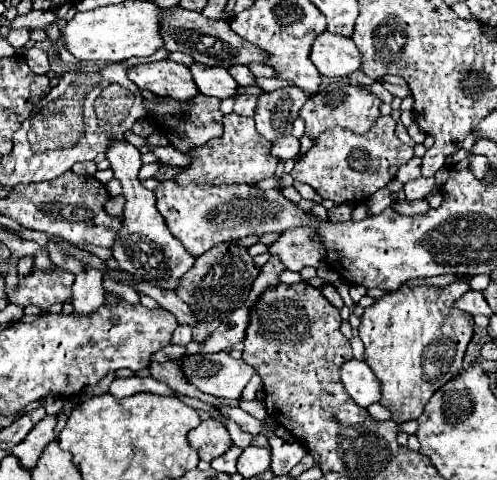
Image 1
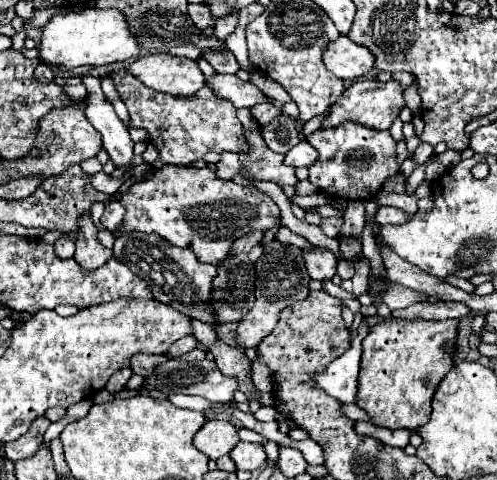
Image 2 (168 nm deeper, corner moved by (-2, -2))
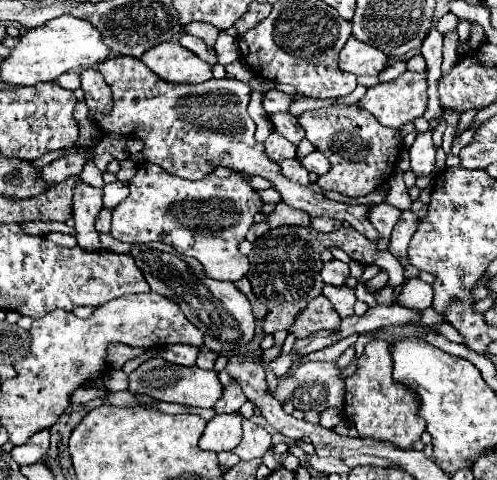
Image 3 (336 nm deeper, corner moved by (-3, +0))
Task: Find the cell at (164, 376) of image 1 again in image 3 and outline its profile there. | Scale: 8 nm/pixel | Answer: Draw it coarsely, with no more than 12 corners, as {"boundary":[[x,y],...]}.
{"boundary":[[125,344],[109,346],[109,364],[119,370],[125,362],[145,354]]}

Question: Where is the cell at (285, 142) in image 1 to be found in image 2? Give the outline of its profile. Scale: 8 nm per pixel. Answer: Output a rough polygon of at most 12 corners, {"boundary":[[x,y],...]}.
{"boundary":[[300,142],[286,154],[284,164],[308,168],[318,160],[308,142]]}

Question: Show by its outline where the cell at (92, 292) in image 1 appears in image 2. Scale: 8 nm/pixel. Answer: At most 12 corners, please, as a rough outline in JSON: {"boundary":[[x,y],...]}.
{"boundary":[[80,216],[74,260],[84,270],[112,258],[104,248],[92,216]]}

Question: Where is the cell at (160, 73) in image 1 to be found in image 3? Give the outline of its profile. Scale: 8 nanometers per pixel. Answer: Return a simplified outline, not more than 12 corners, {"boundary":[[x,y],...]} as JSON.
{"boundary":[[175,42],[153,46],[141,60],[171,84],[201,84],[207,62]]}

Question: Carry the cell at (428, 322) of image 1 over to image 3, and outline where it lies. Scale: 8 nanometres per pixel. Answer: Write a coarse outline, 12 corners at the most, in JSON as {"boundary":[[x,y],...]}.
{"boundary":[[371,340],[345,380],[361,438],[409,450],[425,432],[391,342]]}

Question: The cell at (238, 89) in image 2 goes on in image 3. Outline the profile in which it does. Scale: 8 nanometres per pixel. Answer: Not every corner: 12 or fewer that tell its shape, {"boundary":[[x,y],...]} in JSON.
{"boundary":[[269,90],[263,94],[267,114],[287,112],[291,96]]}

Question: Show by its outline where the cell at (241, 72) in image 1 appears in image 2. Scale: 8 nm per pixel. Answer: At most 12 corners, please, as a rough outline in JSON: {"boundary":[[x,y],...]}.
{"boundary":[[204,50],[218,74],[240,70],[230,50]]}

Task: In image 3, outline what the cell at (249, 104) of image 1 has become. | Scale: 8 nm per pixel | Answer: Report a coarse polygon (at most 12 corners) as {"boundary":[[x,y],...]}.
{"boundary":[[289,112],[273,114],[271,122],[289,142],[305,136],[301,124]]}

